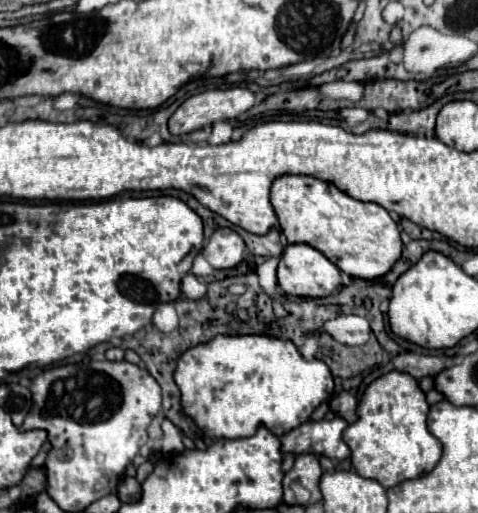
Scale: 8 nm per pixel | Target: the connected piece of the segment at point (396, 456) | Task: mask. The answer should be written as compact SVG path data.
M393 370L373 380L357 406L357 420L343 432L355 470L365 478L379 480L385 488L431 472L443 454L443 446L427 430L427 414L425 392L411 374Z

